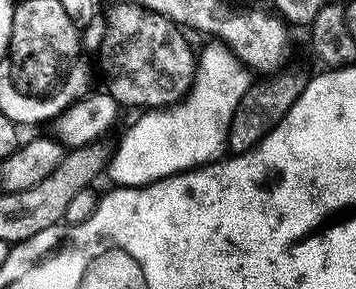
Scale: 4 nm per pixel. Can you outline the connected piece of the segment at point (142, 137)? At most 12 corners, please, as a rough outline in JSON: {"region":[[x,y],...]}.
{"region":[[210,43],[188,98],[146,111],[108,161],[141,187],[221,158],[251,70]]}

